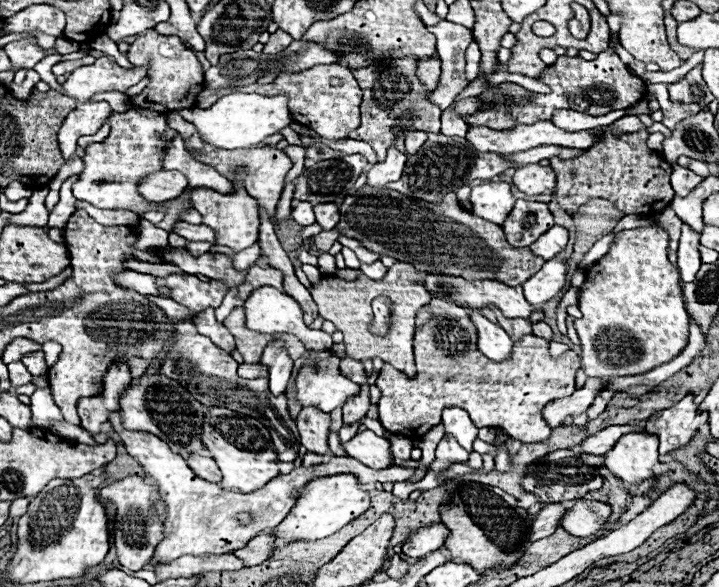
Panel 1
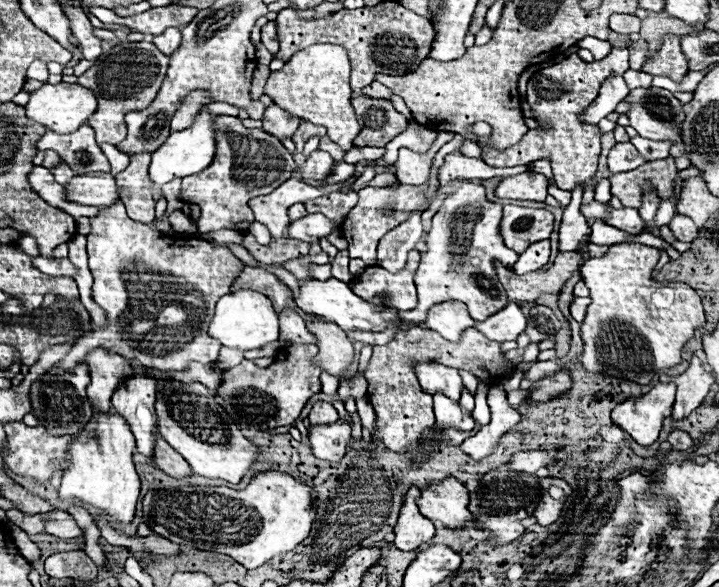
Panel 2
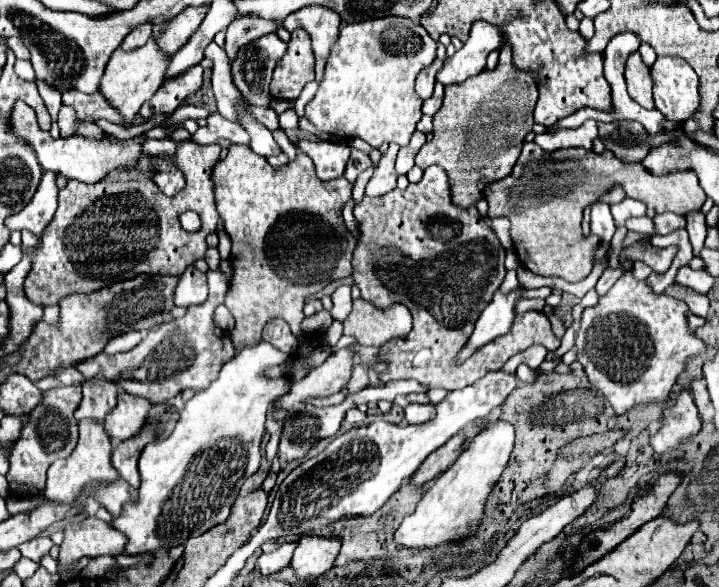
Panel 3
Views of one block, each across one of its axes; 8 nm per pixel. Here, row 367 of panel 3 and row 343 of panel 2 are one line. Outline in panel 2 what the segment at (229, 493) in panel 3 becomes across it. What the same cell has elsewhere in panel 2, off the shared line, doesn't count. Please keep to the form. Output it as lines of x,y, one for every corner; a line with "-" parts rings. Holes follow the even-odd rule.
238,290
238,292
224,294
218,300
216,314
210,322
210,336
218,338
224,346
238,348
238,350
254,350
278,342
280,326
270,298
254,290

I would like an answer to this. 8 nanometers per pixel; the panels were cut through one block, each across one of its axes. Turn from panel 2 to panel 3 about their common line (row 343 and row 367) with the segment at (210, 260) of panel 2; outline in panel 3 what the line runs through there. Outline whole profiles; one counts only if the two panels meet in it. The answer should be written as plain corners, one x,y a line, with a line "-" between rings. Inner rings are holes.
208,270
208,287
209,295
204,304
190,306
186,316
176,318
174,322
166,322
158,330
150,330
148,336
134,350
114,356
106,356
104,352
100,352
98,356
94,356
94,360
78,364
78,372
84,378
104,376
120,390
144,396
152,404
166,402
186,388
206,388
206,384
210,384
210,380
214,380
214,376
218,374
218,368
234,356
230,338
212,322
214,308
224,302
228,288
226,274
222,270
-
148,358
152,358
154,362
148,362

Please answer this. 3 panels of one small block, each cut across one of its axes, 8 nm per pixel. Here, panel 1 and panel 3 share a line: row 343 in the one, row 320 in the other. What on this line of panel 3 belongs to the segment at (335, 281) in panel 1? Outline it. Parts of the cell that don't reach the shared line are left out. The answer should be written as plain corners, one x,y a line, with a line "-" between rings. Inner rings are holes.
356,298
352,312
344,320
344,334
354,336
358,344
382,346
392,338
404,338
412,330
410,310
394,304
386,310
374,308
364,298

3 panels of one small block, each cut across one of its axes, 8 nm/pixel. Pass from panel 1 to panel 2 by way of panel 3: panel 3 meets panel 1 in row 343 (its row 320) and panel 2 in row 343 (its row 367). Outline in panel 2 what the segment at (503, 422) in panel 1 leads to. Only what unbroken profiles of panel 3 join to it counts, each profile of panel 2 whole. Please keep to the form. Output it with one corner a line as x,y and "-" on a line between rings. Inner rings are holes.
414,326
406,332
398,332
392,342
374,346
374,354
366,370
368,402
376,410
376,426
380,438
394,452
408,452
414,444
418,444
422,432
434,426
432,396
420,390
414,370
414,366
422,362
438,362
456,370
468,370
486,384
496,384
498,380
510,376
514,370
512,364
506,360
506,352
502,352
502,344
488,340
476,328
468,328
462,334
460,344
442,338
436,330

